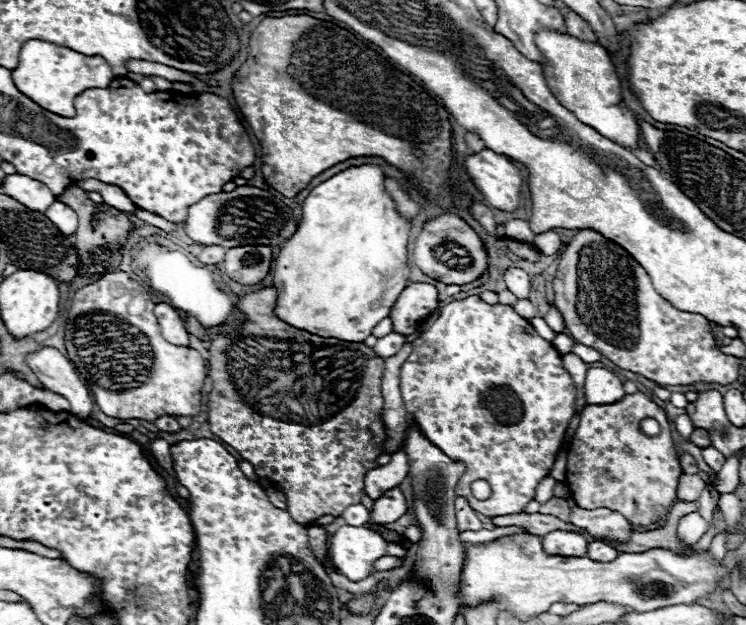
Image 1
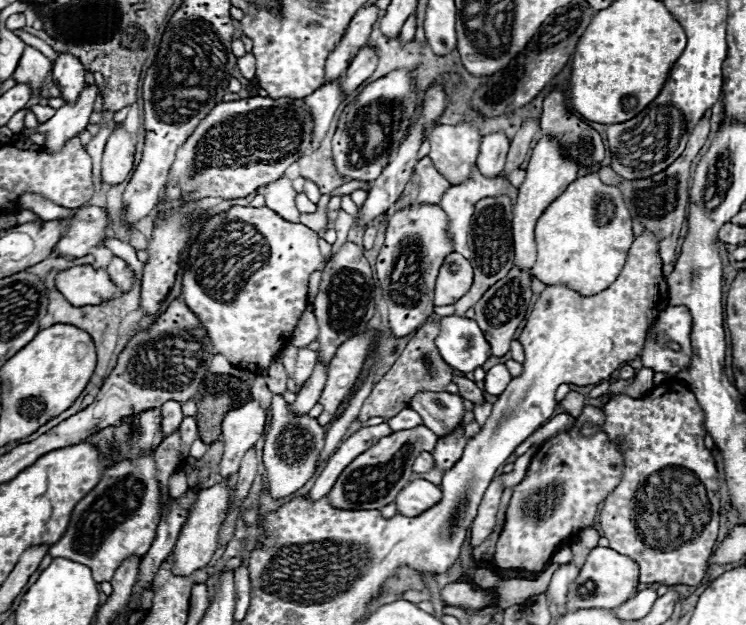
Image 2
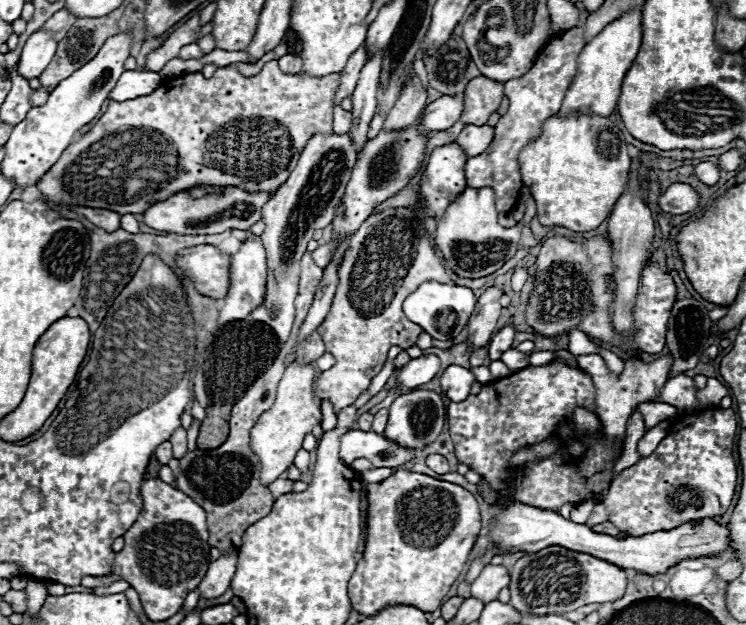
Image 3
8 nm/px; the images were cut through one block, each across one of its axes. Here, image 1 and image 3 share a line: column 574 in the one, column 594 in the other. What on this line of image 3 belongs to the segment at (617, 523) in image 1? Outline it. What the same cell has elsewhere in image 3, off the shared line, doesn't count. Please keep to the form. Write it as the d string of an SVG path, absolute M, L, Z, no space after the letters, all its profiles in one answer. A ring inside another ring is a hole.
M596 504L594 506L594 510L592 510L592 514L588 516L588 522L586 522L586 526L596 526L596 524L602 524L602 522L606 522L606 508L602 506L602 504Z

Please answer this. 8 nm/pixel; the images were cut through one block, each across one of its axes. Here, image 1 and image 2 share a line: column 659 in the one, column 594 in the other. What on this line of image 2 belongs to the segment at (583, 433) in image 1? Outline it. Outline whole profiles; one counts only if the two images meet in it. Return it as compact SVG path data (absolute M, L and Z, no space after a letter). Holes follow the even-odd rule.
M584 406L570 430L560 432L538 448L524 480L512 490L506 522L496 544L496 564L500 568L544 570L552 554L560 550L570 536L594 524L598 504L620 484L624 470L620 442L610 440L606 432L582 436L580 428L588 420L602 426L604 410L598 406Z

